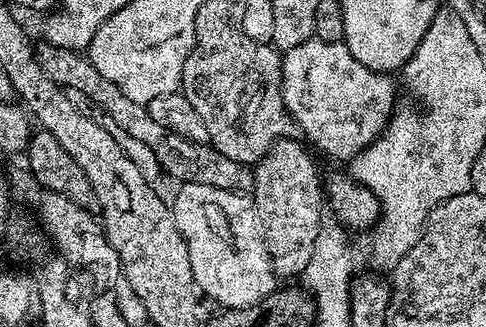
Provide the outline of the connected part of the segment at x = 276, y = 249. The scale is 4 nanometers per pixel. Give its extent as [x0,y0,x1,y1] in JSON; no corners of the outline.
[252,139,324,281]

